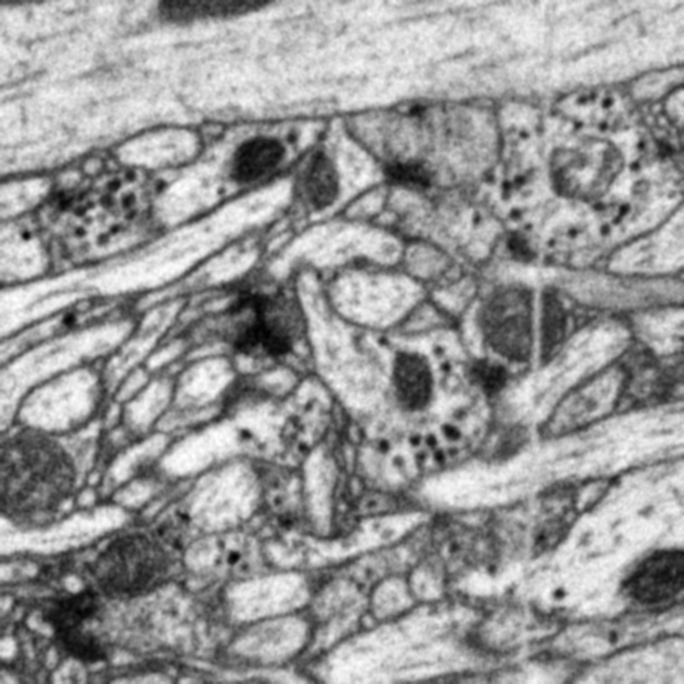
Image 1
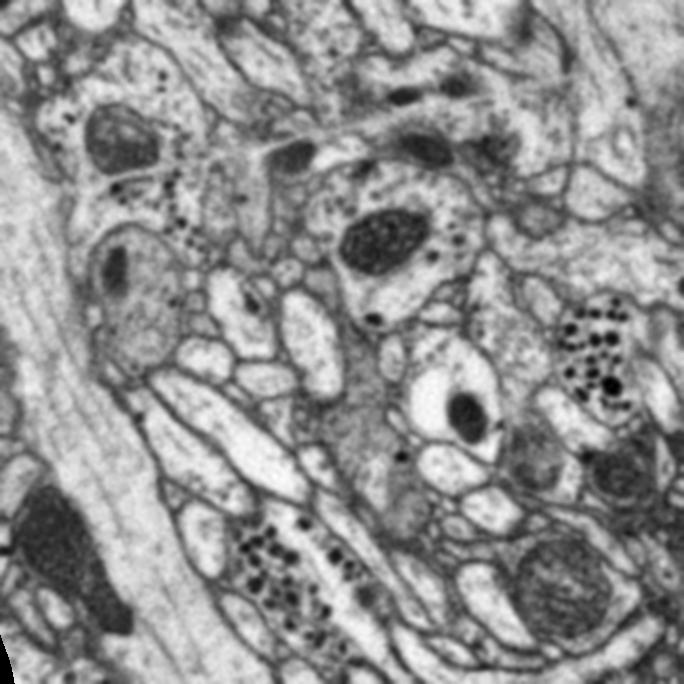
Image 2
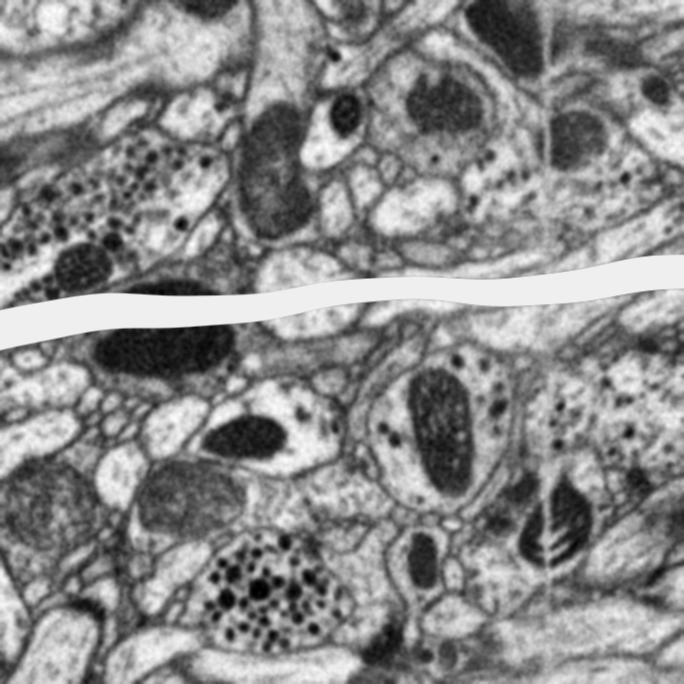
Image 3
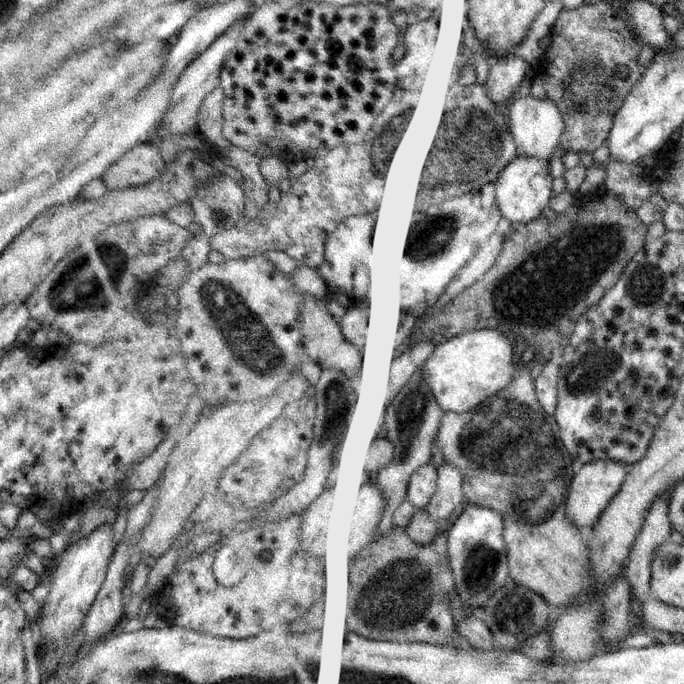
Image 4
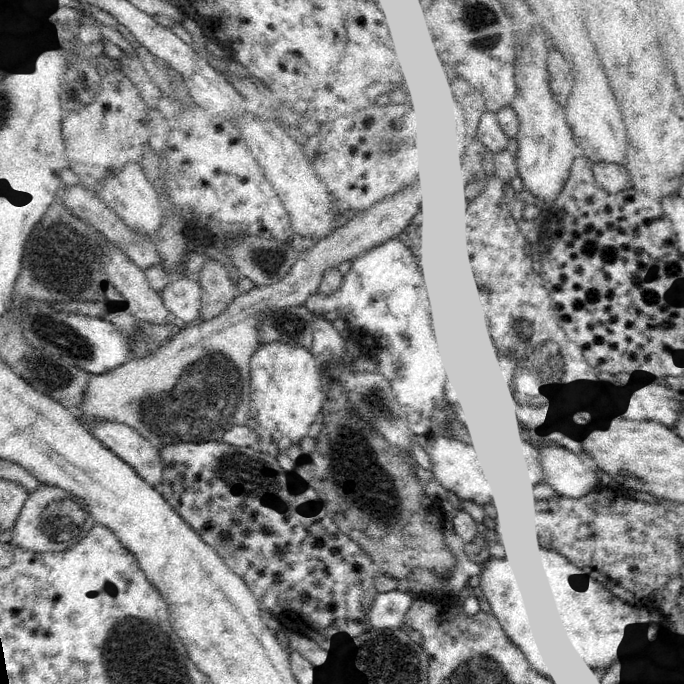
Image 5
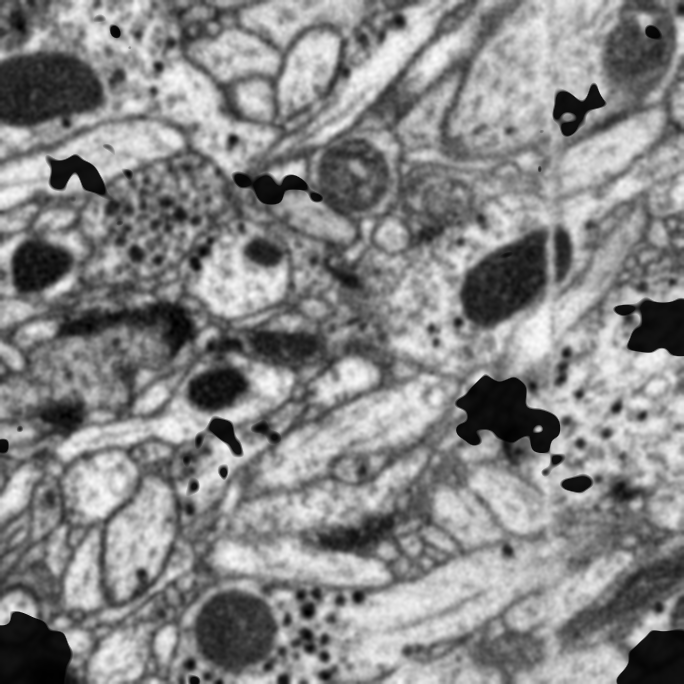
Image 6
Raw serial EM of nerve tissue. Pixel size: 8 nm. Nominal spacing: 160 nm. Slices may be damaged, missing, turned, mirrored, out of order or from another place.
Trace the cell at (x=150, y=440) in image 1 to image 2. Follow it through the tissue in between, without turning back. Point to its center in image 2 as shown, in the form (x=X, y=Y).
(x=606, y=541)

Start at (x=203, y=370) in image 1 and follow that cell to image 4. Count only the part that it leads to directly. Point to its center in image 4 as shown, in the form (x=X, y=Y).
(x=523, y=188)

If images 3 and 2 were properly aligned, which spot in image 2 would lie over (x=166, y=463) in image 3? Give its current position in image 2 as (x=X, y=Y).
(x=502, y=481)

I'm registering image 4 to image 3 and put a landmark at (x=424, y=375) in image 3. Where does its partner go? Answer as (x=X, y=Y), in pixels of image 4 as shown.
(x=293, y=373)

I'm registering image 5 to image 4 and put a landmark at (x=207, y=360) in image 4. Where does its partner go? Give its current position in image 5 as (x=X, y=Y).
(x=335, y=133)

